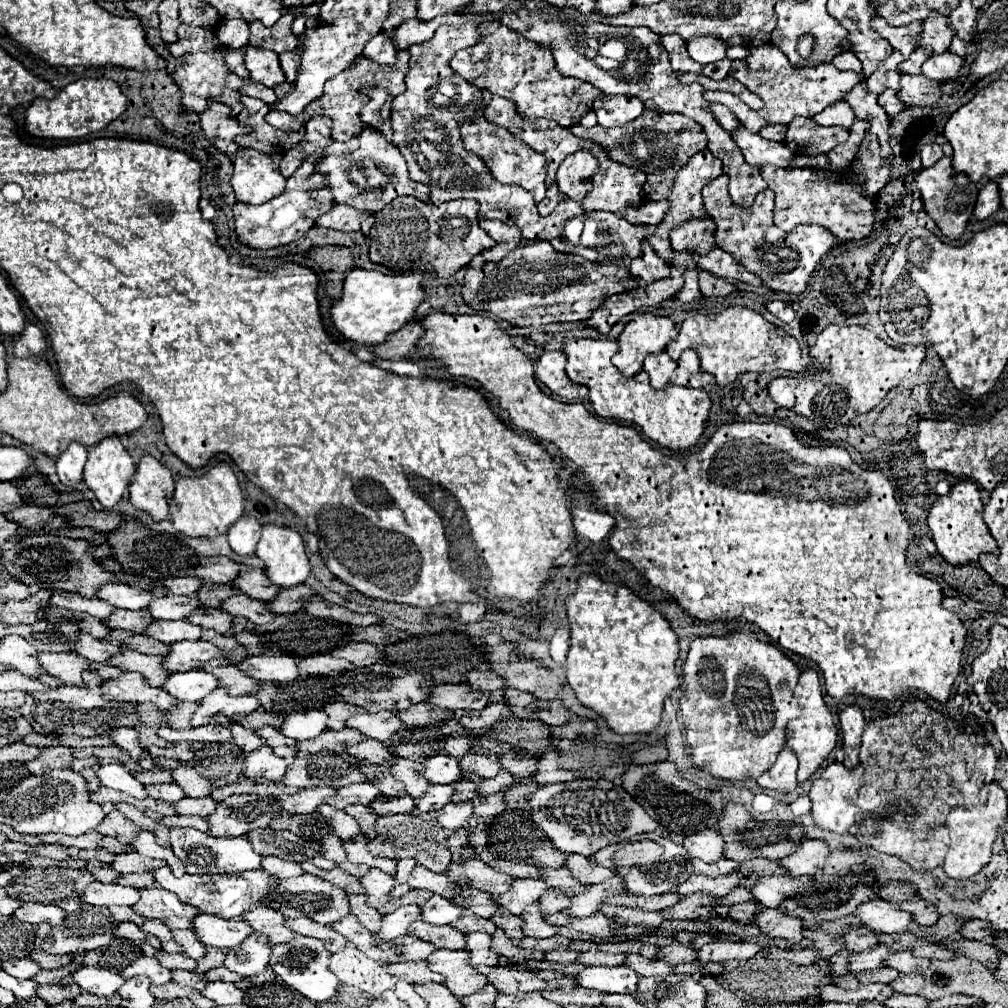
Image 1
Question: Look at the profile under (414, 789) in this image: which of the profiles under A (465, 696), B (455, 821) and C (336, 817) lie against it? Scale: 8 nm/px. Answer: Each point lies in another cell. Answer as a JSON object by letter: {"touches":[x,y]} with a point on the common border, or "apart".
{"A":"apart","B":"apart","C":"apart"}

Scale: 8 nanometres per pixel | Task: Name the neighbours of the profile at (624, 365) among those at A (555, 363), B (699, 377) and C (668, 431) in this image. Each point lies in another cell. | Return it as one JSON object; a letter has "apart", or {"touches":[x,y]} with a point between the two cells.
{"A":"apart","B":{"touches":[649,355]},"C":{"touches":[621,373]}}

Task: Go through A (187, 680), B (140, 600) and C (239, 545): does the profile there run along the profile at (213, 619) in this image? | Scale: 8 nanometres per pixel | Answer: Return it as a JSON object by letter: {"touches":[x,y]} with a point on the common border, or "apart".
{"A":"apart","B":"apart","C":"apart"}

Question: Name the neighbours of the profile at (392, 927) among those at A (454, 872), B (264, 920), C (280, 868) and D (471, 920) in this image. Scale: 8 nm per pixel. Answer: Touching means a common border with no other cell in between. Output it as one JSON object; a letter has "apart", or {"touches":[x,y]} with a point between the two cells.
{"A":"apart","B":"apart","C":"apart","D":"apart"}

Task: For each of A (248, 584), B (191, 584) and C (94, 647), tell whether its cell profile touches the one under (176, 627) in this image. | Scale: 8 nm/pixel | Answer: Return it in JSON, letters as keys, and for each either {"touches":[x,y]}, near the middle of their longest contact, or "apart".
{"A":"apart","B":"apart","C":"apart"}

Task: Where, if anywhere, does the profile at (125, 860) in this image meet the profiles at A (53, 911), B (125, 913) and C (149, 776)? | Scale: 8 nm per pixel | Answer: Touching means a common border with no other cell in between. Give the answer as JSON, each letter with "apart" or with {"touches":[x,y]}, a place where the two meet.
{"A":"apart","B":"apart","C":"apart"}

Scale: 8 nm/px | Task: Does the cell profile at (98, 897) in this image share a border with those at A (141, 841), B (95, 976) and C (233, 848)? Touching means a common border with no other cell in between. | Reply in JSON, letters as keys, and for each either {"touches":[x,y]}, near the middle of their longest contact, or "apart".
{"A":"apart","B":"apart","C":"apart"}

